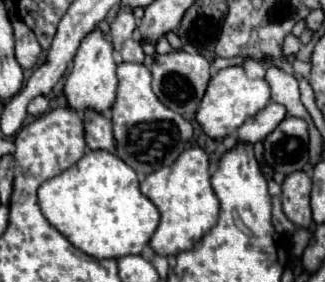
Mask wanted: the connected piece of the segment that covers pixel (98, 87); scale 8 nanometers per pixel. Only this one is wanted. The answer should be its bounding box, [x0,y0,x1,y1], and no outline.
[65,30,117,112]

